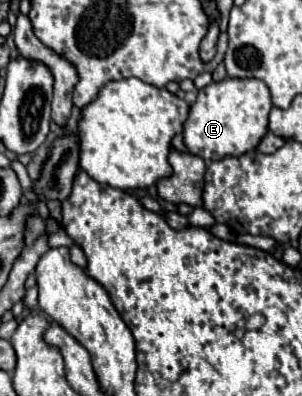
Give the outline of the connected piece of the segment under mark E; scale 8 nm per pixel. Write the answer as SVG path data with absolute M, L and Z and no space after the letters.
M226 78L222 82L212 82L198 92L196 102L190 106L190 116L184 122L184 144L190 154L204 160L244 156L266 136L270 110L270 90L258 78Z

